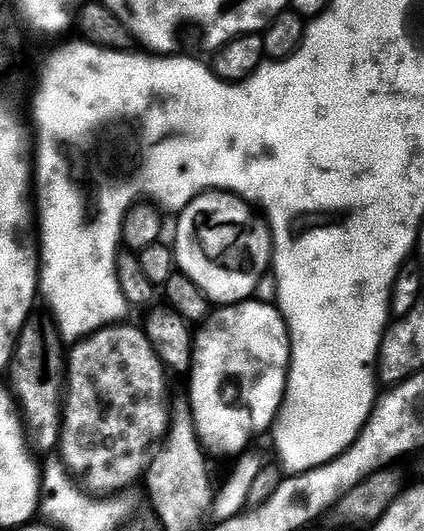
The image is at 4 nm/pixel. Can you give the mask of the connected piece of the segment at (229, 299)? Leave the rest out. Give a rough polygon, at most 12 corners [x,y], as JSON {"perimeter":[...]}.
{"perimeter":[[233,193],[175,221],[179,272],[217,306],[255,294],[272,231]]}

